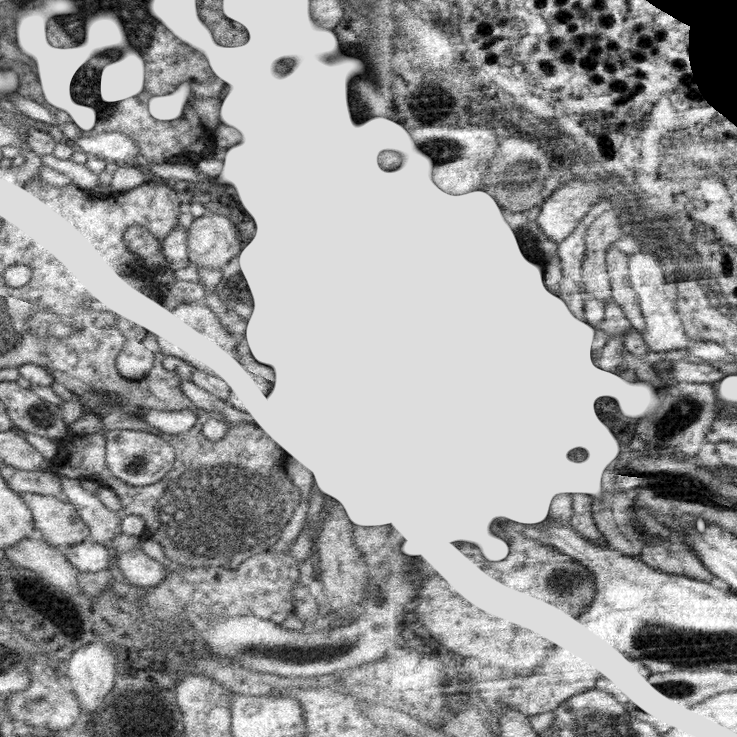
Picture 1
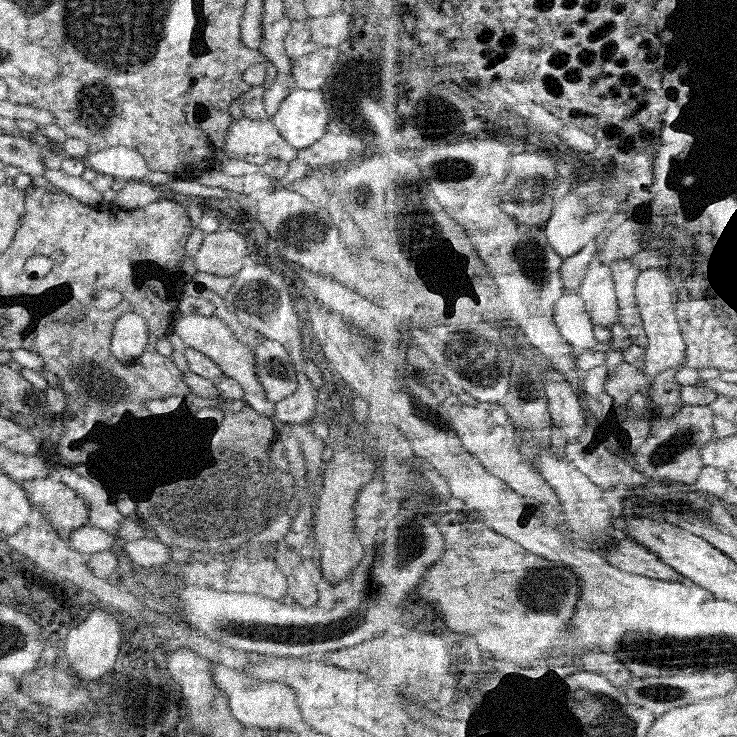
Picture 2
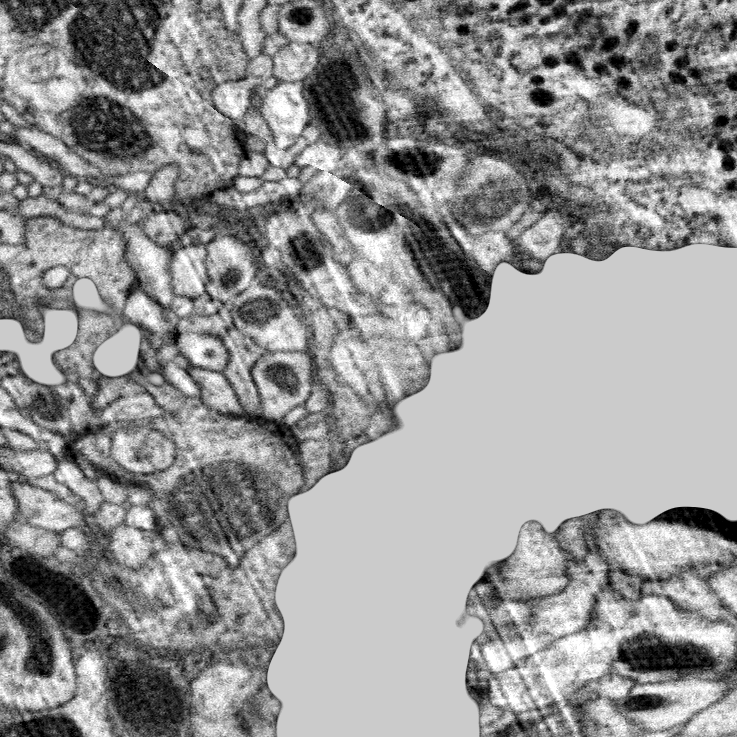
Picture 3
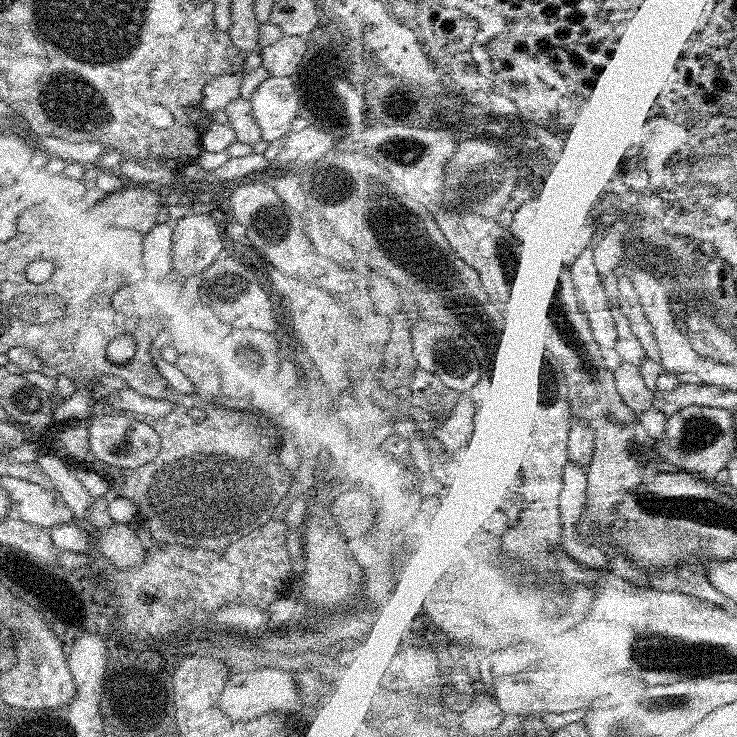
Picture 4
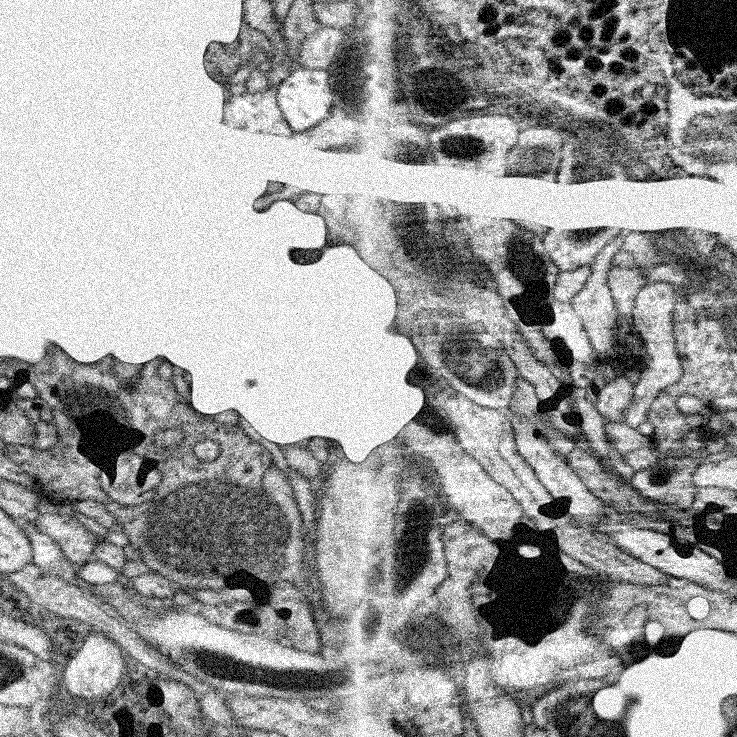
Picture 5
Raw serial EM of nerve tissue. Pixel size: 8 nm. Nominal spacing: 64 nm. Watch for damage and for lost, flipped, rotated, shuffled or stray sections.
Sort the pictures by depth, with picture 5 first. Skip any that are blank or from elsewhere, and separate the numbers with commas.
5, 2, 1, 4, 3

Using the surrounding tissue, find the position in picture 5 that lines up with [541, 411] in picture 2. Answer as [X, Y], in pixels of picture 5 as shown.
[540, 423]

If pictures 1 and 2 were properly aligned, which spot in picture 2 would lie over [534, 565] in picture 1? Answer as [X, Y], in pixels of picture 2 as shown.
[511, 571]

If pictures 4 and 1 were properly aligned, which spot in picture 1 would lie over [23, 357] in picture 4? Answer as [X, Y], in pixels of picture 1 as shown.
[35, 372]

